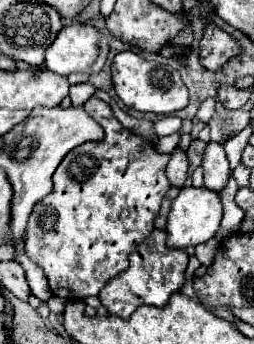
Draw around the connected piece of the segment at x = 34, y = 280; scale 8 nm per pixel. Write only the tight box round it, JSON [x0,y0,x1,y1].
[16,246,52,300]

